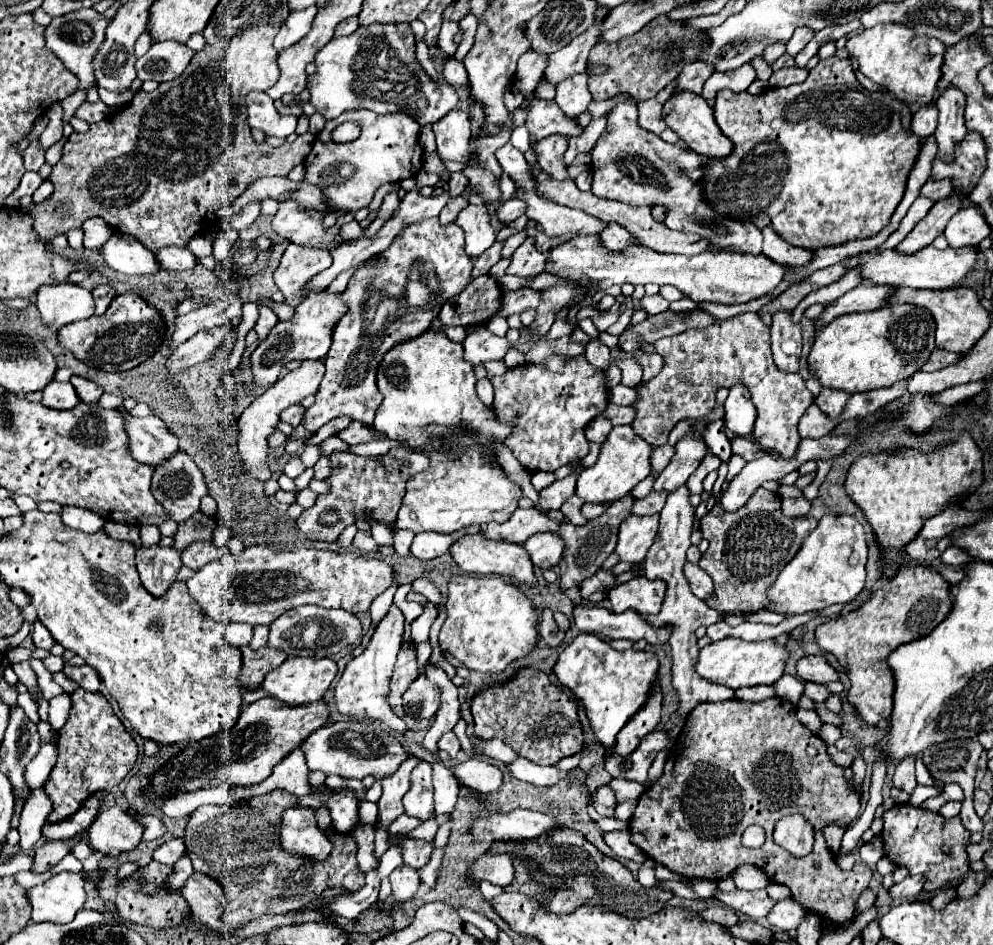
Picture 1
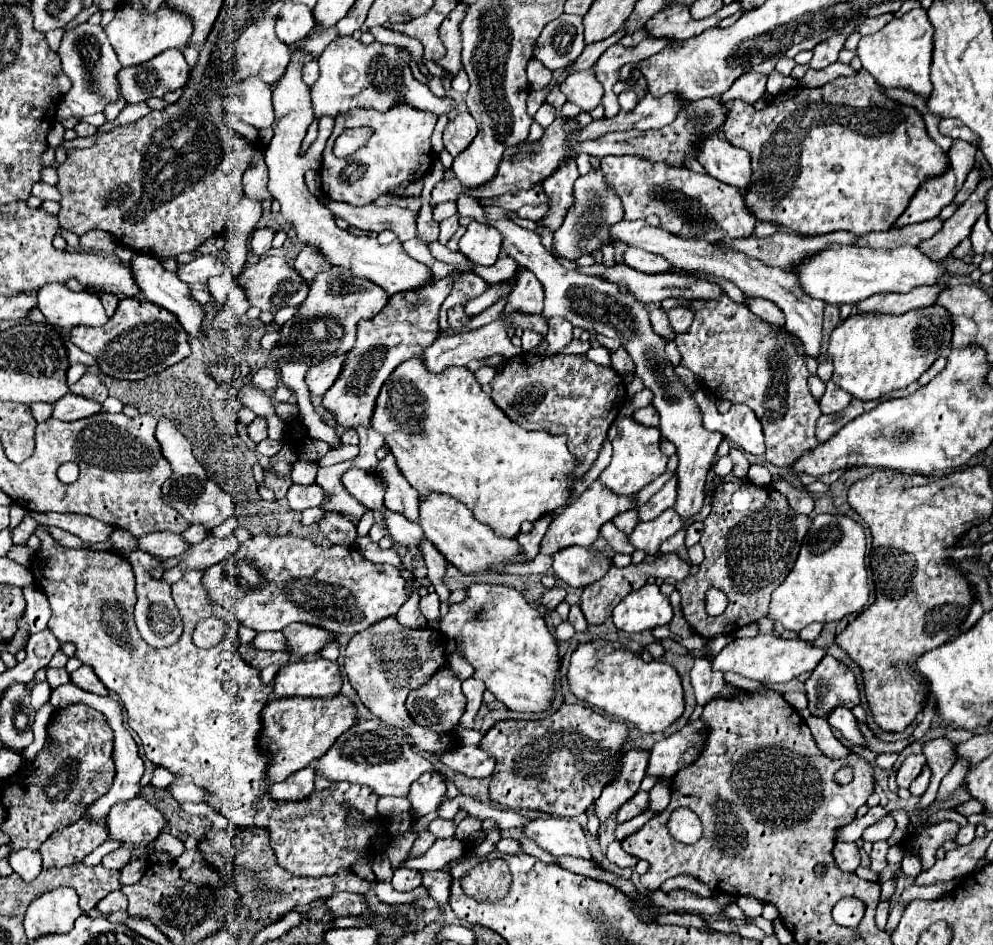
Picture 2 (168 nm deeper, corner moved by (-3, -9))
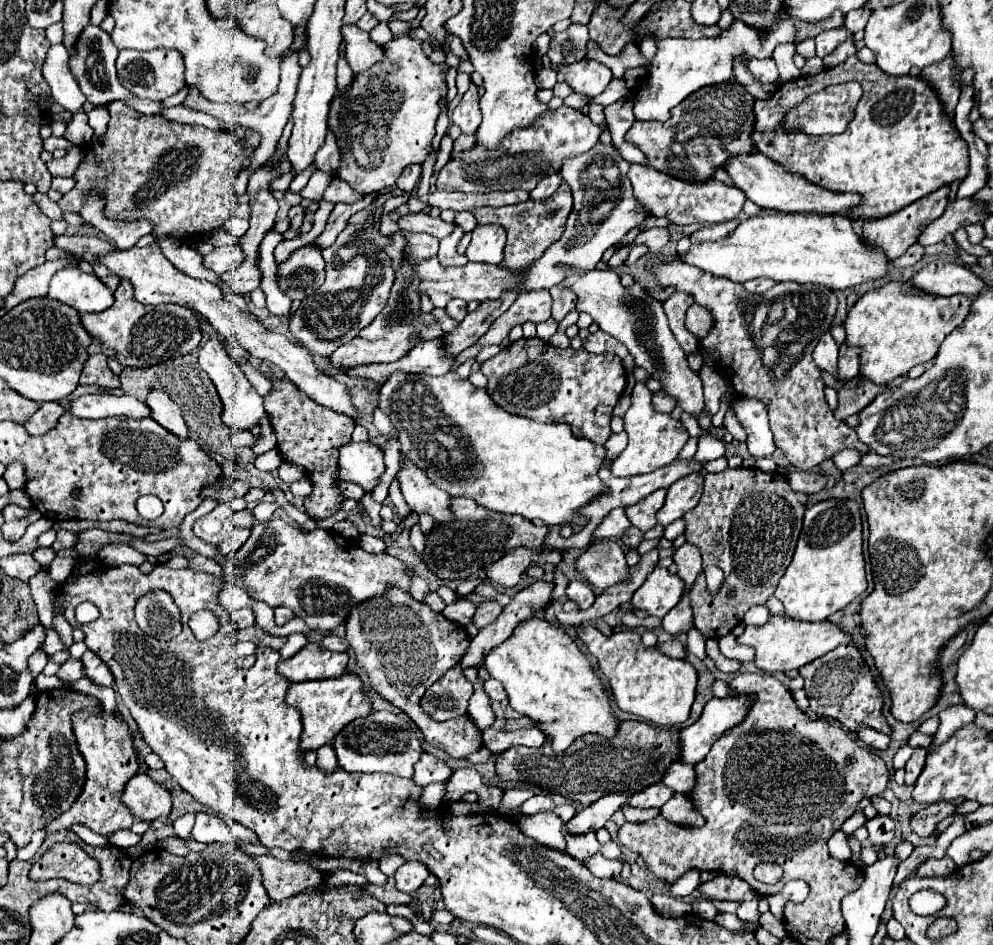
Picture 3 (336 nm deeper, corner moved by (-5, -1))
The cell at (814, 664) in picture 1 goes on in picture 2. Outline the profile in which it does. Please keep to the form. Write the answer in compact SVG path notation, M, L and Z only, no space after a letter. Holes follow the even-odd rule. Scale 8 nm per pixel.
M826 655L818 667L812 671L810 679L804 683L808 709L814 717L828 719L836 707L854 709L860 705L860 693L856 675L852 669Z

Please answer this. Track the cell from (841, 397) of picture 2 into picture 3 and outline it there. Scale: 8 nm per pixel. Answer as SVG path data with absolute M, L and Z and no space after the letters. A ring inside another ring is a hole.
M840 347L840 357L838 357L838 381L850 381L858 375L858 349L856 347Z

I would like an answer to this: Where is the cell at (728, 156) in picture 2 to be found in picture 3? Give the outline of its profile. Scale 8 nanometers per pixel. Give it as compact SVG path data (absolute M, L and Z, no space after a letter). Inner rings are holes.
M752 151L750 155L732 155L724 169L738 189L746 193L746 197L760 205L762 209L778 209L778 211L824 211L824 213L846 213L850 207L858 205L860 197L854 193L832 193L822 187L814 187L802 175L788 173L782 165L774 163L762 153Z

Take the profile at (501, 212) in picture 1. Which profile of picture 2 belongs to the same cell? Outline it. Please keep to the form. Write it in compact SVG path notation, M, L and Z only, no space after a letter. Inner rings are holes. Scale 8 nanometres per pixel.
M540 203L540 205L524 205L522 209L518 209L518 215L522 219L532 219L532 221L538 221L540 217L544 217L548 211L548 205L546 203Z

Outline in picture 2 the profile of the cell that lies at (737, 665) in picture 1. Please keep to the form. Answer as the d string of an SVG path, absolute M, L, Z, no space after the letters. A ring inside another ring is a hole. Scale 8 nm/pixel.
M756 635L756 637L744 637L730 641L712 661L714 671L734 671L740 673L752 681L764 683L764 685L776 685L776 683L788 683L800 673L812 671L820 659L826 655L822 647L816 647L812 643L806 643L802 639L782 639L774 635Z

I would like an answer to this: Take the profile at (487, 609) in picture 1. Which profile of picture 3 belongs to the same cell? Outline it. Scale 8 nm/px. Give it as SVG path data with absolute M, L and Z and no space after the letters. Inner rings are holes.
M532 617L518 623L514 633L484 657L482 665L490 677L502 681L510 707L534 719L540 731L552 739L552 749L556 753L566 751L574 739L586 733L594 731L610 737L618 727L602 681L594 675L590 661L570 635L546 619Z

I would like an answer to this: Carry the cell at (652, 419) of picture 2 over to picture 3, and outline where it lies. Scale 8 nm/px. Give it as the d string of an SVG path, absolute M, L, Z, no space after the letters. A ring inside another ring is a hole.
M658 391L658 393L652 395L652 407L656 411L660 411L660 413L672 413L674 407L676 407L676 401L672 401L668 395L664 395L664 393Z

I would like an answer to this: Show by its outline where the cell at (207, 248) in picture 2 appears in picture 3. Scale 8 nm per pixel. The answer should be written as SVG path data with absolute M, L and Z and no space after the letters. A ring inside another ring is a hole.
M194 311L194 315L196 315L196 319L198 319L200 331L210 335L208 341L204 343L204 347L200 349L198 363L200 363L200 367L208 373L208 377L214 381L214 385L216 385L216 389L218 389L218 393L220 393L220 399L222 399L222 403L224 403L224 415L222 415L222 419L224 419L224 423L230 427L232 433L238 433L238 431L242 431L242 429L250 429L254 423L258 423L258 421L266 415L264 405L262 405L264 399L254 391L254 387L252 387L250 381L244 377L244 373L232 363L232 359L230 359L230 355L228 355L228 351L226 351L226 345L224 345L224 341L222 341L222 337L214 333L214 329L210 327L210 323L206 323L206 319L202 319L202 315L198 315L196 311Z

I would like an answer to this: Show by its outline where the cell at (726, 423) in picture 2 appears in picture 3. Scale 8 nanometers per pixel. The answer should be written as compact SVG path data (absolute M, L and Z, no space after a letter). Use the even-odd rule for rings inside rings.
M740 397L734 401L734 415L748 433L746 445L752 457L770 457L772 455L772 431L768 425L766 407L752 397Z

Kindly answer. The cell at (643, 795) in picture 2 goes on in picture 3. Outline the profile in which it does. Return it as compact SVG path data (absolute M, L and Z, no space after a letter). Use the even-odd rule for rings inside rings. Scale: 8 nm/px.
M654 783L654 785L646 787L646 791L638 791L638 795L632 795L630 801L628 801L628 805L630 807L640 807L640 809L662 807L672 795L674 795L672 789L668 789L662 783Z

